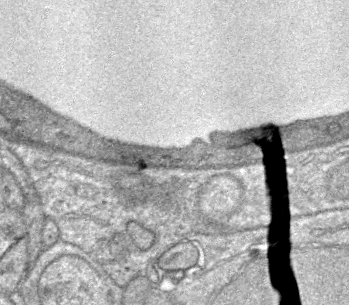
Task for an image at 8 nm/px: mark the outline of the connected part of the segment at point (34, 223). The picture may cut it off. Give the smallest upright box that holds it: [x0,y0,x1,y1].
[21,200,46,268]

